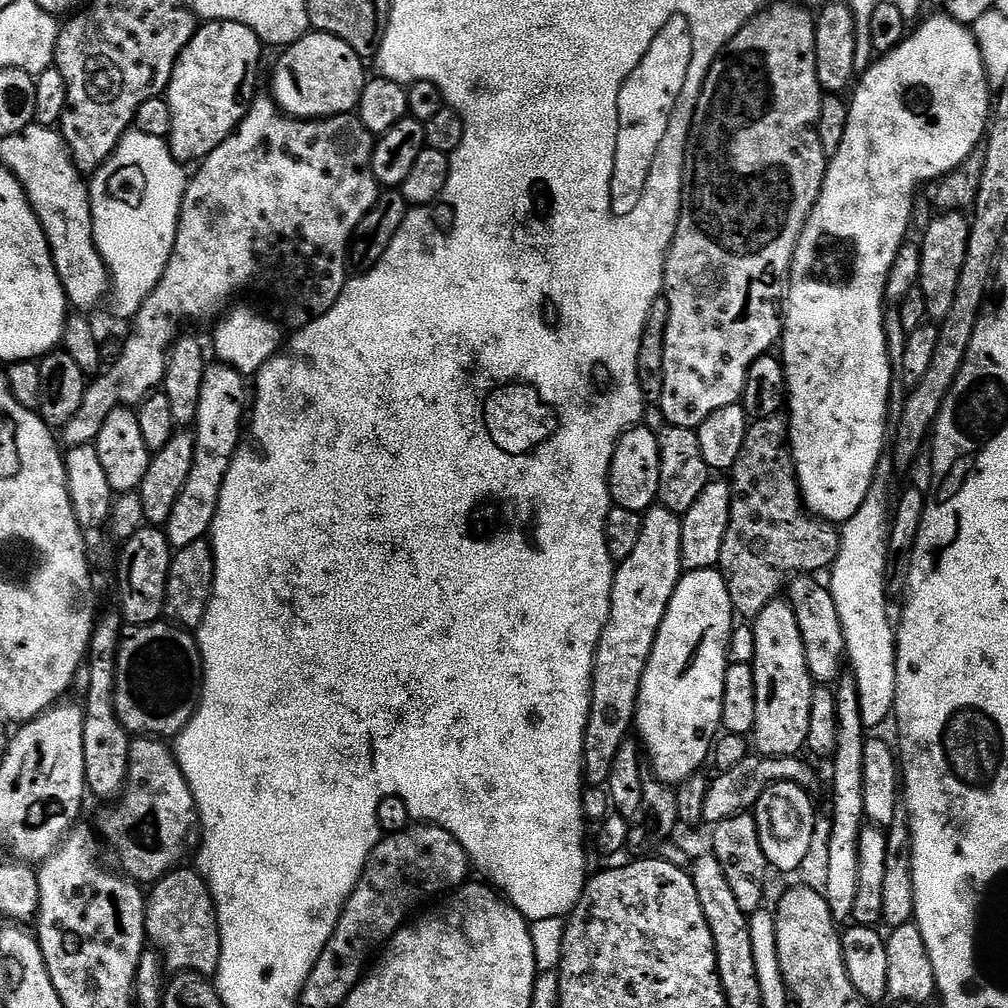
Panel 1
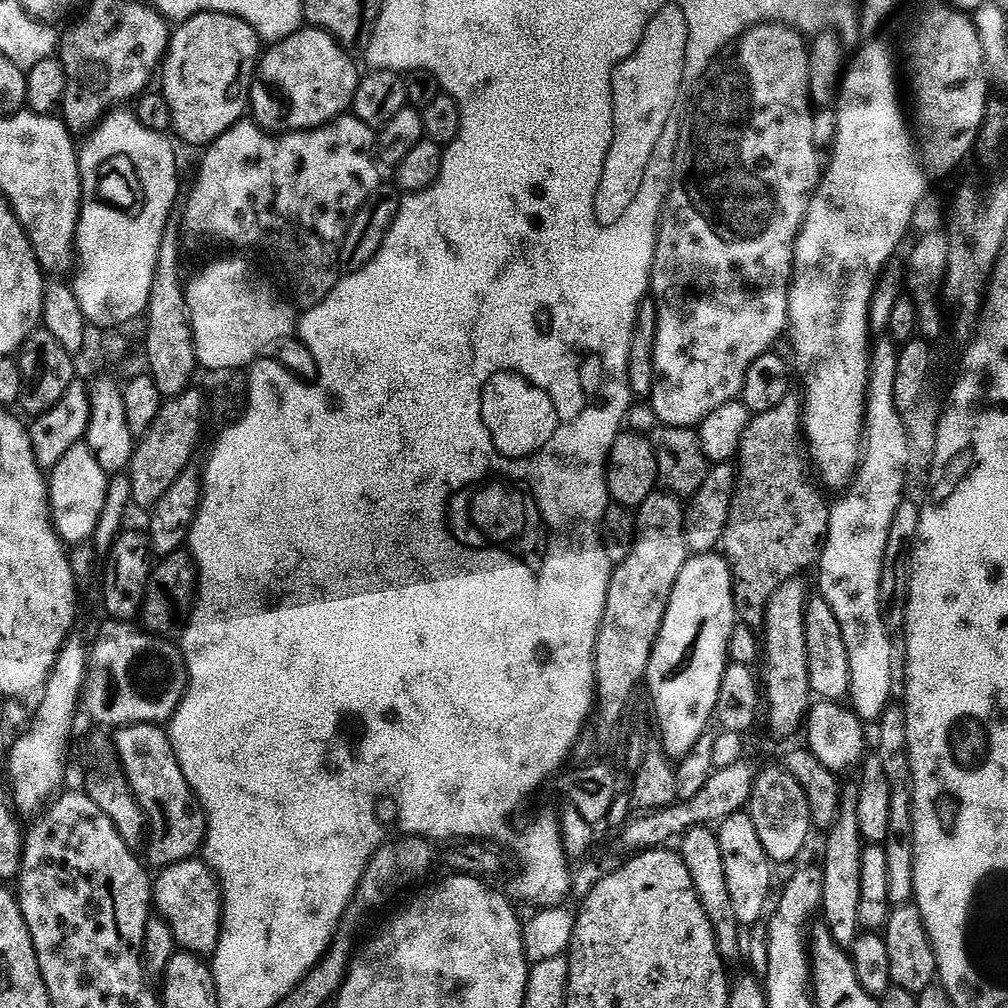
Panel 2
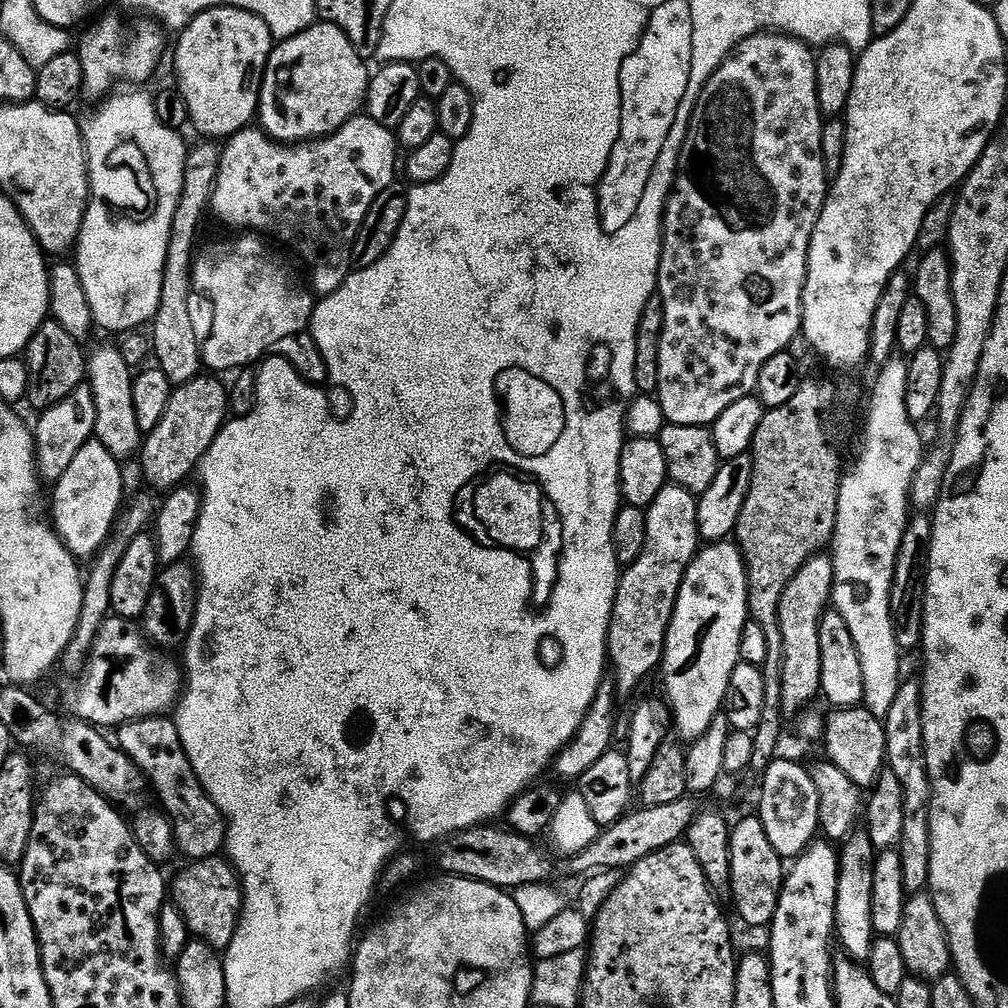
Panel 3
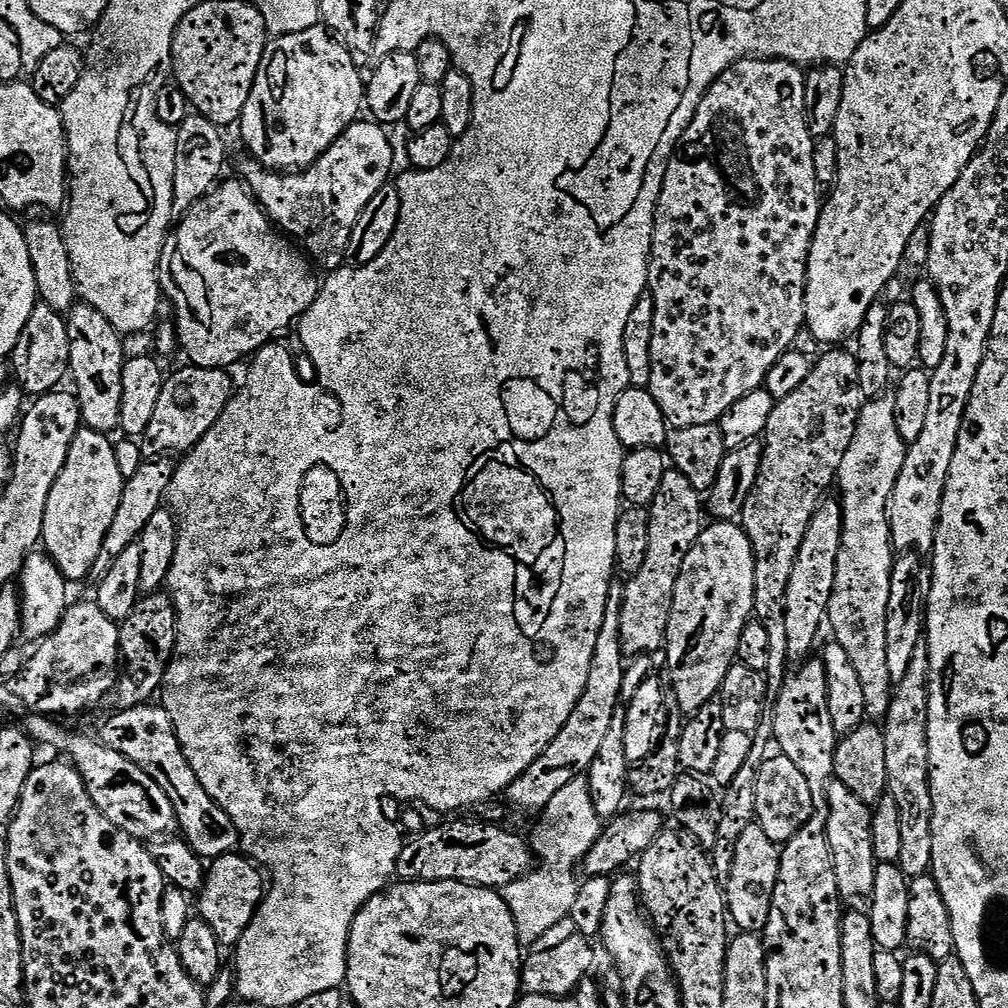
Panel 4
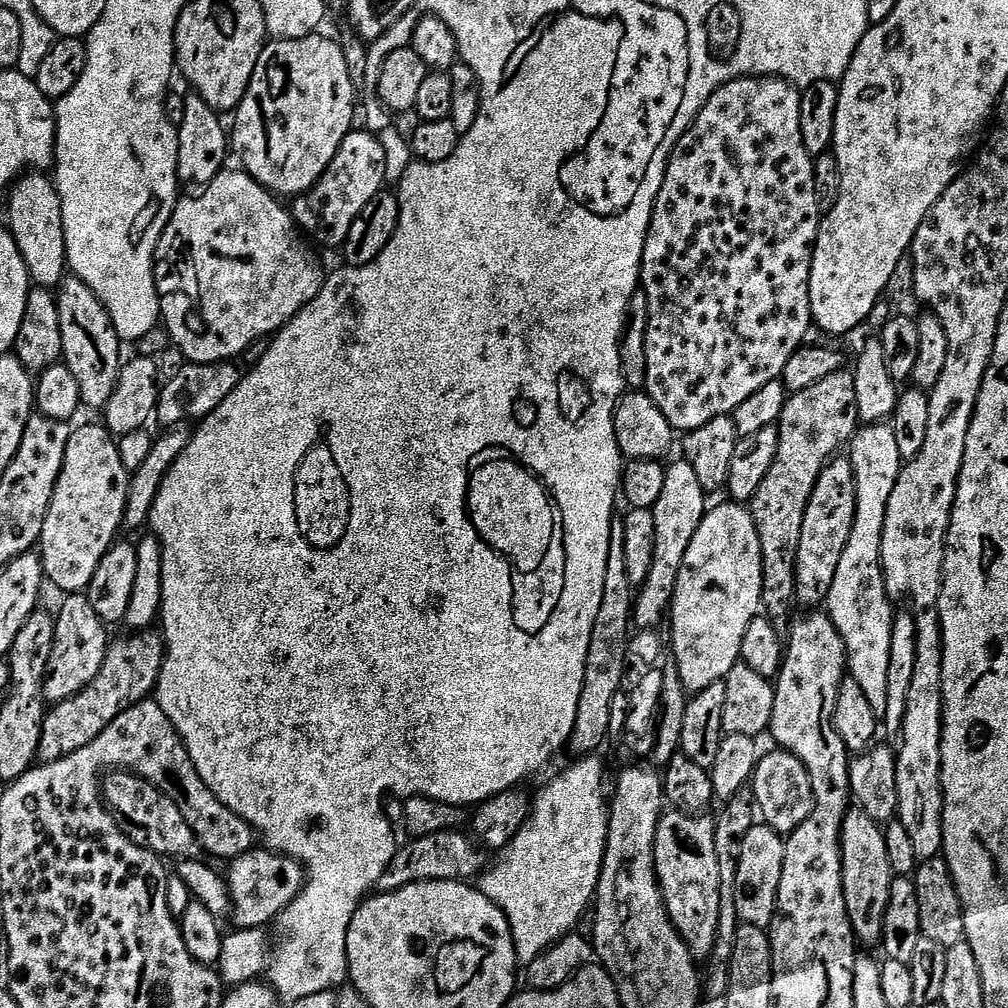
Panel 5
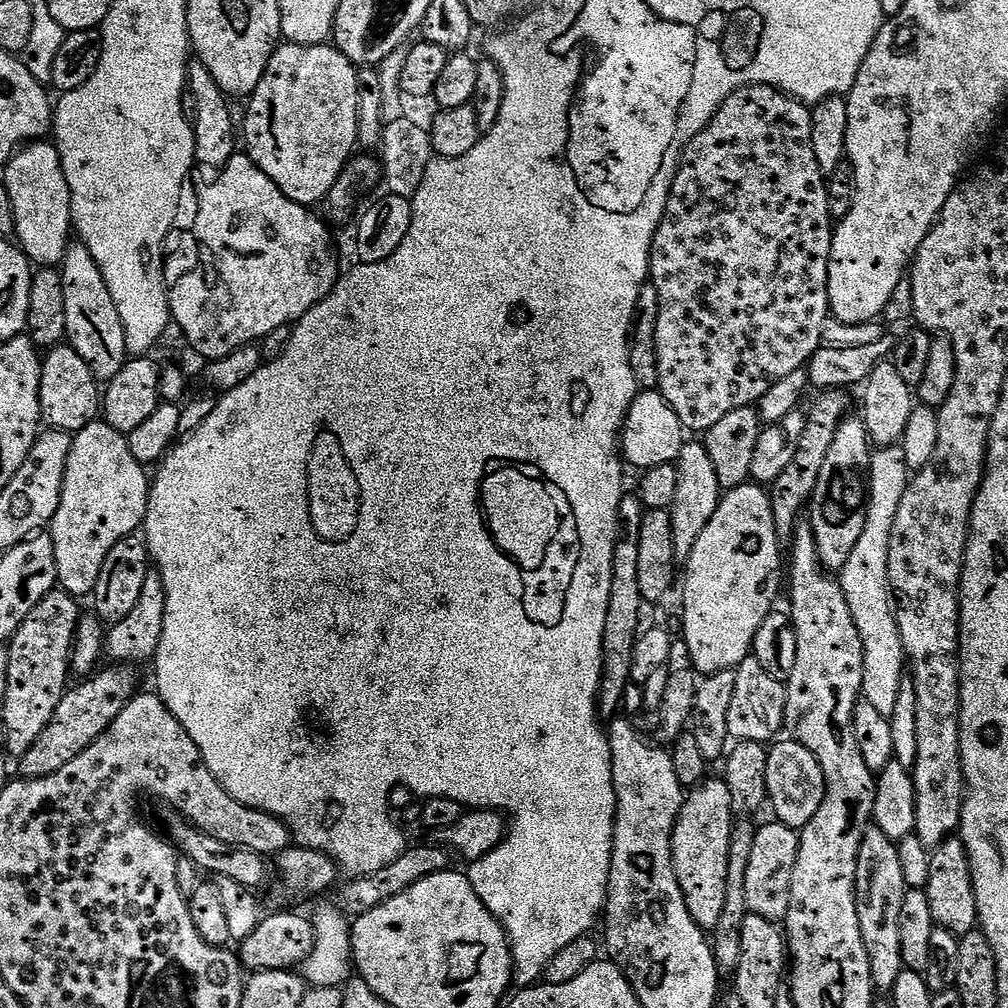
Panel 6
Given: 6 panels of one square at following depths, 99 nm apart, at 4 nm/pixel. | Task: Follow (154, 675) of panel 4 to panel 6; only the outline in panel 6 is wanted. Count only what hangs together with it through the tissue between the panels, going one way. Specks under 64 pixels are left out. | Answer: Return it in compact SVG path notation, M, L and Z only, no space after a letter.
M128 666L101 667L95 674L79 681L80 685L69 687L64 697L58 702L46 730L38 734L34 746L26 750L24 756L19 757L19 775L25 780L46 778L66 762L73 760L82 750L86 749L107 730L121 709L128 704L133 696L137 695L136 676Z

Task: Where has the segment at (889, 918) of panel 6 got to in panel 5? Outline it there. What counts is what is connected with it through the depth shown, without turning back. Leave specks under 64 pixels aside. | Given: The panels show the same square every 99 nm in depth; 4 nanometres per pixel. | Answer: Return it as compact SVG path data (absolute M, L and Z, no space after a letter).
M859 806L851 807L840 834L843 854L843 897L846 898L848 917L859 943L868 946L883 941L885 914L888 912L890 892L895 872L890 866L884 831Z

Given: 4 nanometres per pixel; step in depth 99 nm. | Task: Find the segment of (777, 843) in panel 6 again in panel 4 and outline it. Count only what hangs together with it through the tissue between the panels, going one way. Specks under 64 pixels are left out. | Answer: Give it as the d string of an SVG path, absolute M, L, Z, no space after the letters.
M758 823L750 824L738 838L734 848L733 865L730 869L730 876L726 883L726 912L733 925L737 924L740 932L763 933L770 918L770 906L774 898L774 886L778 882L778 870L780 869L781 849L770 838L766 838L766 830Z

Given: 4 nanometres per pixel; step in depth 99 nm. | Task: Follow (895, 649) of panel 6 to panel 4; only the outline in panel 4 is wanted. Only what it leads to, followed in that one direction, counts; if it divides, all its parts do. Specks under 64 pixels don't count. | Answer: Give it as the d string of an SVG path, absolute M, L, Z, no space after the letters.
M869 399L860 412L850 450L846 450L846 458L842 458L838 477L838 499L844 510L844 529L826 620L830 628L832 624L835 643L850 654L854 670L858 670L864 714L872 722L880 722L887 717L894 691L886 660L887 603L890 602L894 563L888 506L905 455L906 445L902 434L898 434L898 422L894 418L894 399Z

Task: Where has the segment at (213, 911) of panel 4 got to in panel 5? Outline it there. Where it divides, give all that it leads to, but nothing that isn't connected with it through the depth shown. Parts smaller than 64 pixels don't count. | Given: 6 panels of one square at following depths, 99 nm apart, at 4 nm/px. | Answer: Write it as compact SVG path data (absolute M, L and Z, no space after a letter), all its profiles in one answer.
M254 846L246 854L236 856L227 868L232 919L237 929L264 928L268 922L273 923L301 892L306 879L304 865L299 860L264 846Z

